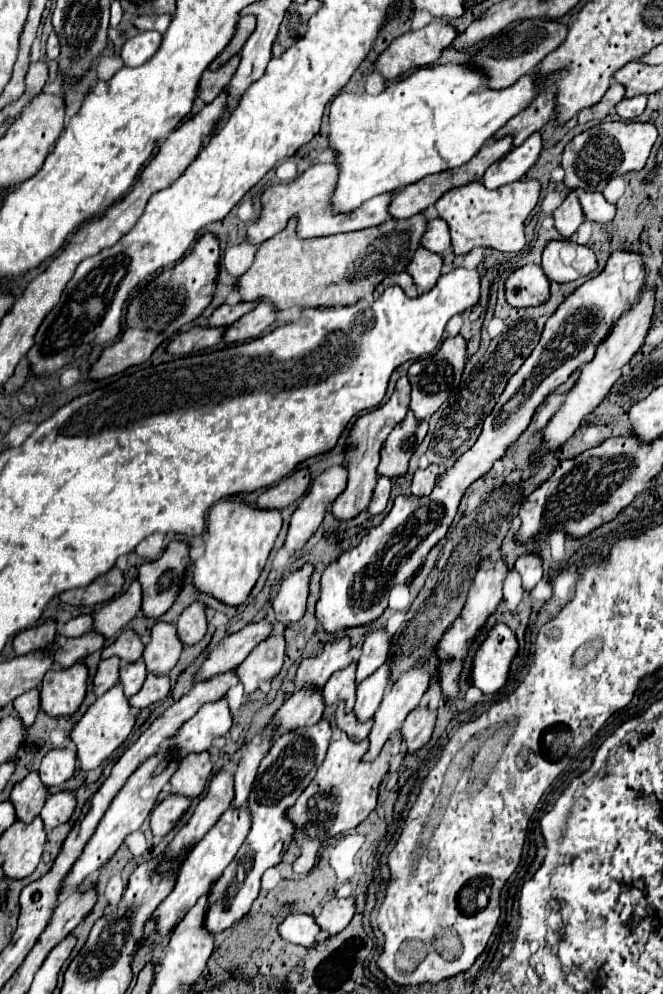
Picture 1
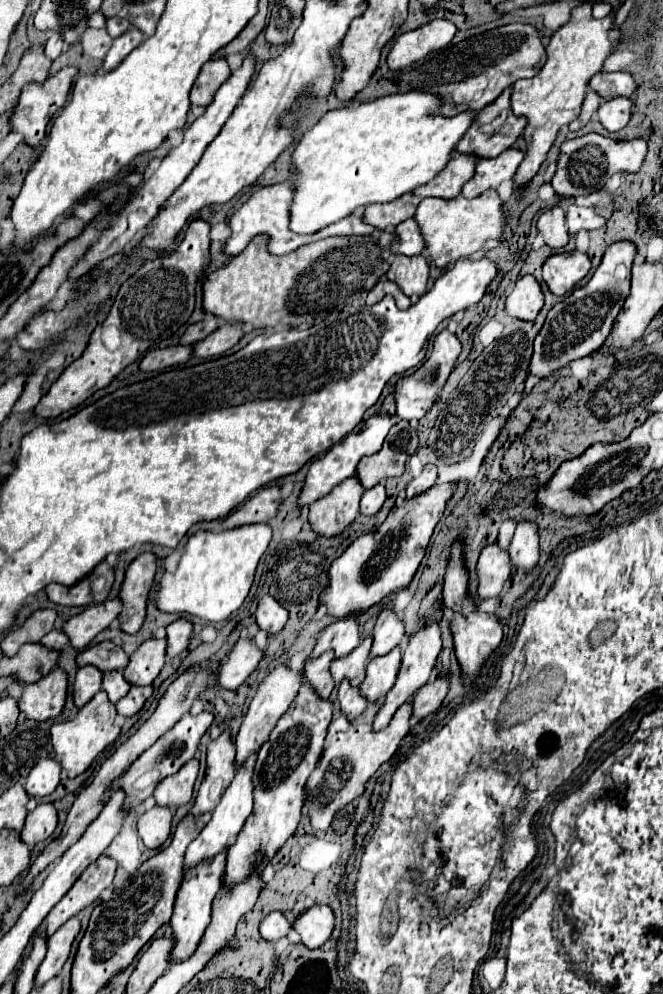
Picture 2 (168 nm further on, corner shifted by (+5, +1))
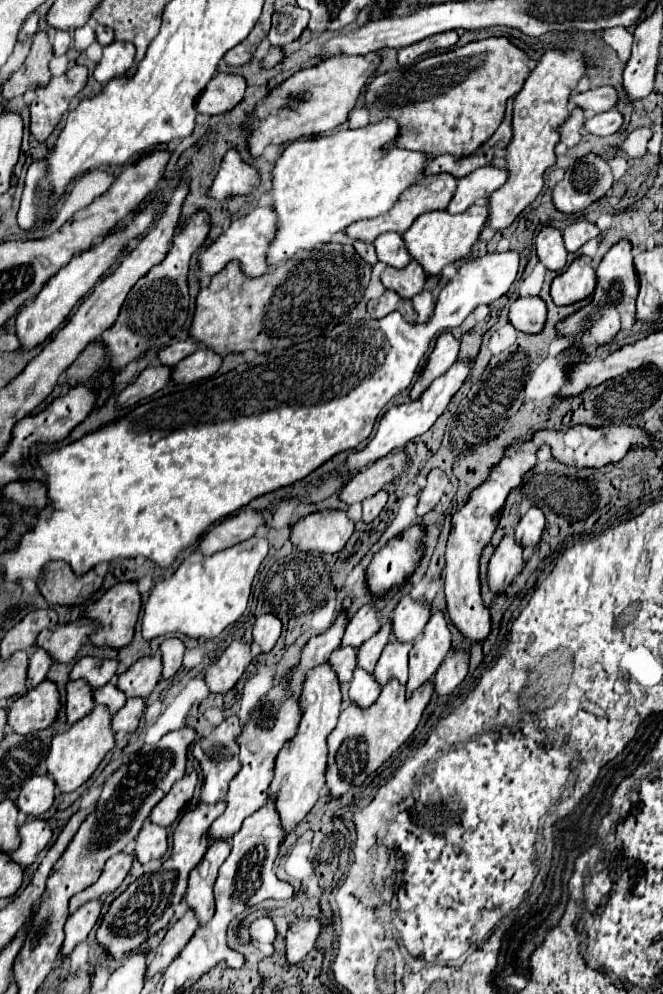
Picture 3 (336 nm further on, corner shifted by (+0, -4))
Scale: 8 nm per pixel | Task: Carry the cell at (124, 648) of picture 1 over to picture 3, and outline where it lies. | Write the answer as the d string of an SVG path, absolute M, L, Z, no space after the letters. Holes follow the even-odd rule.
M82 657L76 661L70 679L86 679L92 689L106 685L118 669L116 659L100 659L100 657Z

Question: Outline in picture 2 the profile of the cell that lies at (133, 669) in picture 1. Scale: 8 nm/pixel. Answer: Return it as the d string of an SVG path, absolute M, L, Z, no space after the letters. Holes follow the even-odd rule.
M113 670L113 672L103 674L103 686L101 688L107 692L109 700L115 704L117 700L121 700L129 692L131 686L129 686L129 682L125 682L121 670Z

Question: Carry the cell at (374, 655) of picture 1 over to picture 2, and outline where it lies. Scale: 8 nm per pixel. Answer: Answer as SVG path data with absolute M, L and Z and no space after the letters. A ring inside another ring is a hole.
M383 608L375 622L371 656L383 656L391 652L395 646L399 646L403 640L405 640L403 622L397 618L397 614L391 608Z

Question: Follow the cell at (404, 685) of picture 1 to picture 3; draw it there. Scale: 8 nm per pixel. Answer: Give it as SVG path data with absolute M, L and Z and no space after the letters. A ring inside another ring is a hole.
M436 611L430 621L426 623L422 635L414 639L410 651L410 679L406 683L406 697L410 699L412 693L426 681L434 677L438 667L442 665L446 653L450 651L450 629L444 613Z

